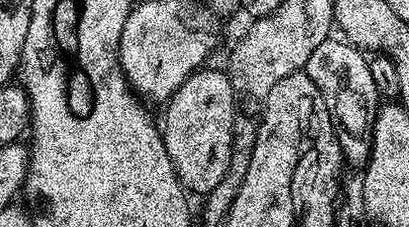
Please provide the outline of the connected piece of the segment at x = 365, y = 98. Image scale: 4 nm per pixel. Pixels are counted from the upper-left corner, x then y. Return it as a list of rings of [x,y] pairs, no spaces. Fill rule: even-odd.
[[[330,37],[310,53],[310,61],[306,73],[314,85],[318,85],[318,93],[322,93],[322,101],[326,101],[326,109],[330,113],[332,128],[340,146],[340,158],[356,169],[368,164],[372,148],[372,134],[376,112],[382,106],[382,97],[374,85],[374,76],[370,74],[369,56],[359,47],[340,37]]]

